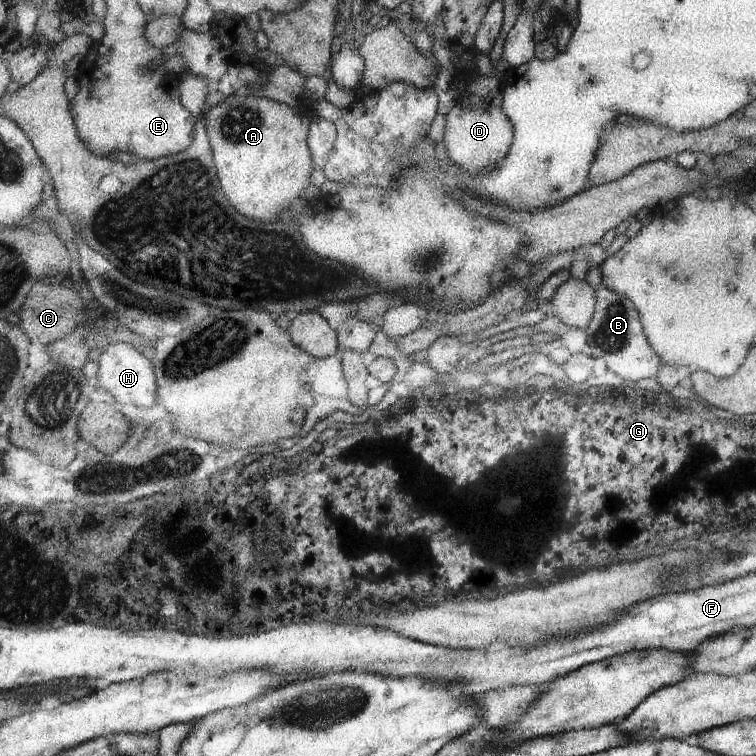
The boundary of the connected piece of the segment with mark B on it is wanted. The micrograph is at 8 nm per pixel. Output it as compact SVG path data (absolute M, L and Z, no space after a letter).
M599 286L593 292L593 296L595 296L595 308L591 320L585 328L585 334L589 348L593 348L595 354L599 354L599 352L605 354L605 356L595 356L595 358L605 362L601 366L607 366L609 372L621 376L627 382L655 376L661 362L643 336L639 315L631 300L627 300L625 296L610 291L603 286Z

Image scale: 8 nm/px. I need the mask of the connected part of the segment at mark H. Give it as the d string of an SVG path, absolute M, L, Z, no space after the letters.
M119 342L104 348L98 360L96 379L101 380L105 392L111 392L121 404L135 406L157 406L157 374L151 359L139 354L129 343Z

